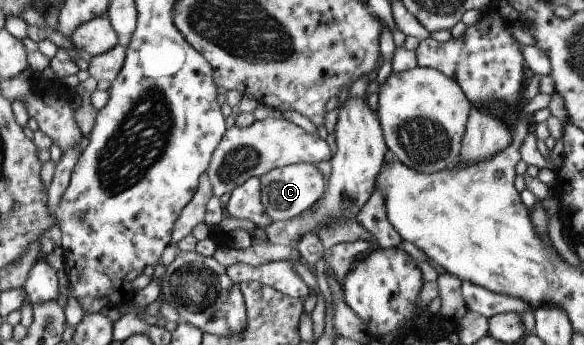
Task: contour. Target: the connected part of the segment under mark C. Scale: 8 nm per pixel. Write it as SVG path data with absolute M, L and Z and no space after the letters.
M296 163L277 168L260 178L263 188L262 200L273 222L287 221L300 216L312 209L327 191L326 178L314 163Z

